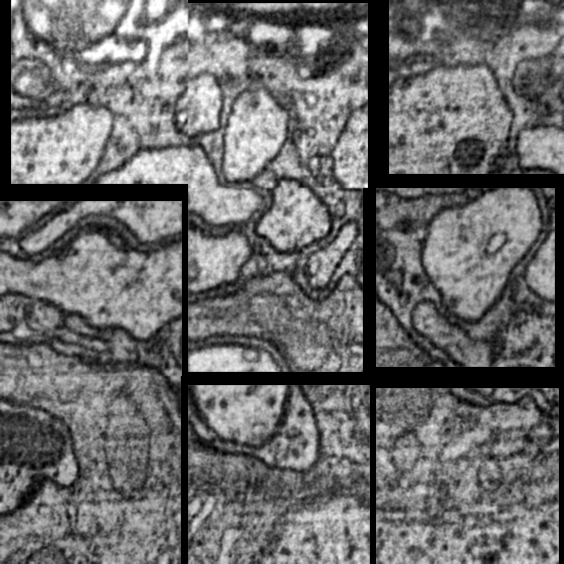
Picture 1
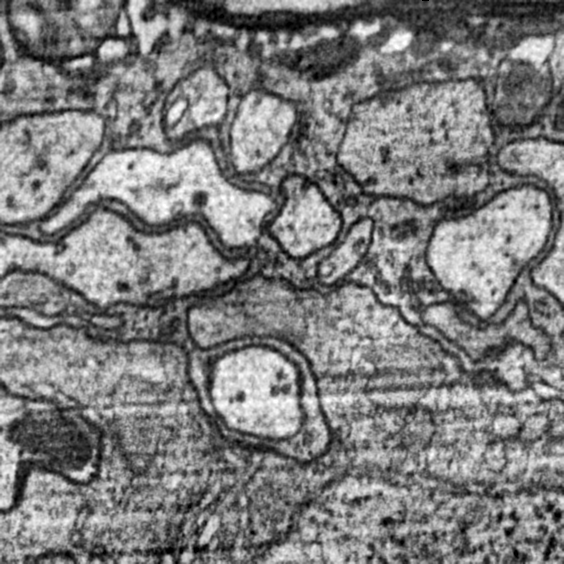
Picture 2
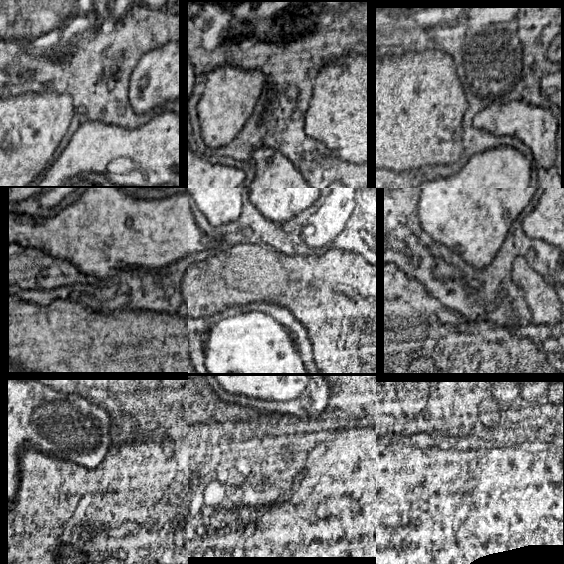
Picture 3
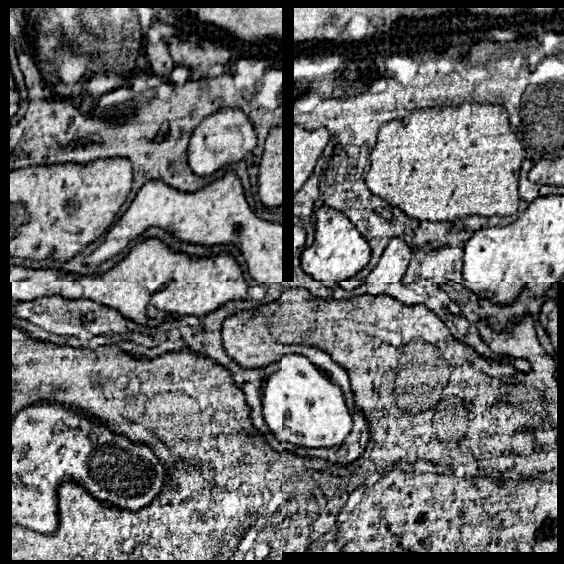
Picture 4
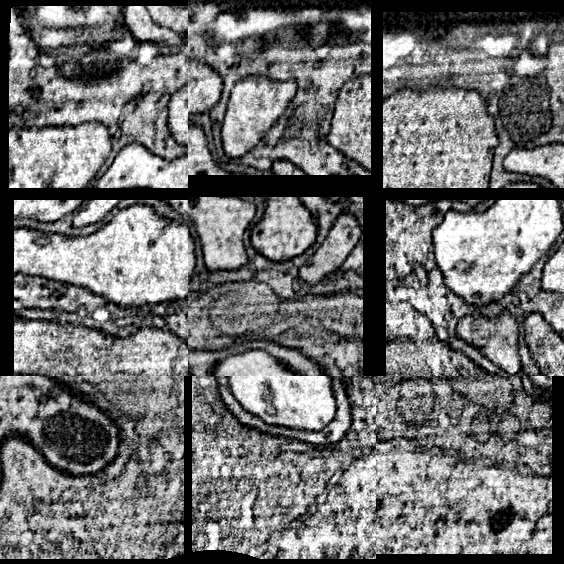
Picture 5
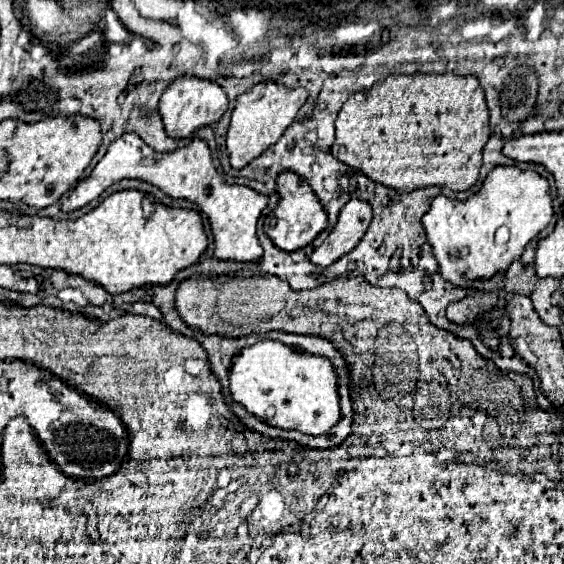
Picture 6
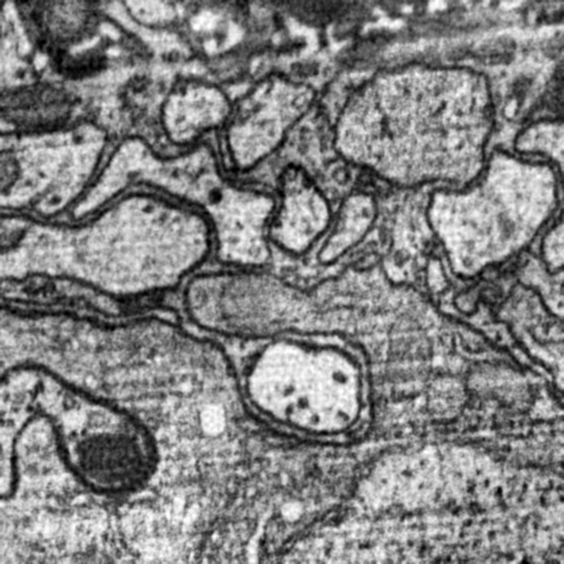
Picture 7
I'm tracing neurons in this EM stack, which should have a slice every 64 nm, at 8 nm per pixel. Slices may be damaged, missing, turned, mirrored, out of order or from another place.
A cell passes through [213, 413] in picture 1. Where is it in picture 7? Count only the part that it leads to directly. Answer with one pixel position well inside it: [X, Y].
[317, 390]

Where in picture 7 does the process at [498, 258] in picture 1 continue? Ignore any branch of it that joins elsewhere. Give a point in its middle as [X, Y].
[494, 220]

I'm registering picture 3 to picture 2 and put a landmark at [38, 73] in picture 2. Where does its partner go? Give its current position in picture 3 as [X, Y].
[4, 55]

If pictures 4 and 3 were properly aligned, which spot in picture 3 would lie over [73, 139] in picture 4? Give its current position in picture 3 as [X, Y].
[12, 76]

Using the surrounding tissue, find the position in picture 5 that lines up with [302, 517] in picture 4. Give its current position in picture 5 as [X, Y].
[275, 500]

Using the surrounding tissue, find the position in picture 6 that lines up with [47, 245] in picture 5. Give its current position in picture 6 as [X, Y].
[33, 234]

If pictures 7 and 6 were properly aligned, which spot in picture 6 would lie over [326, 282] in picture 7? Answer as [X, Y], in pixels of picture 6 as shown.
[317, 281]

